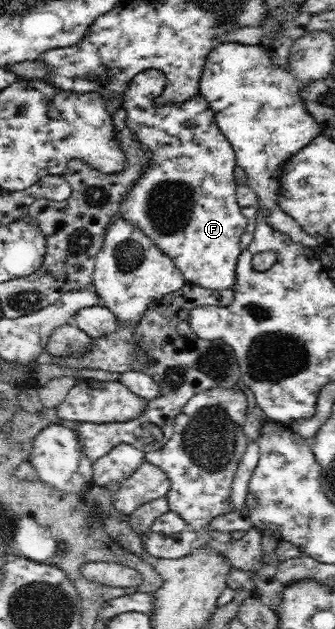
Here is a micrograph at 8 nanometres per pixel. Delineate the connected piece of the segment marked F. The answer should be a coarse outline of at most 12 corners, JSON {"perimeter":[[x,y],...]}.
{"perimeter":[[124,91],[147,163],[118,215],[187,281],[232,289],[248,224],[199,92]]}

